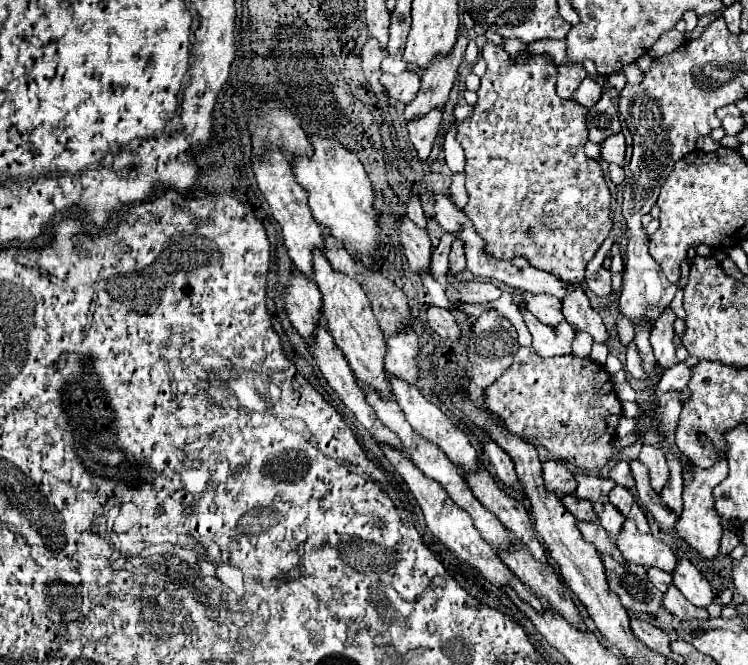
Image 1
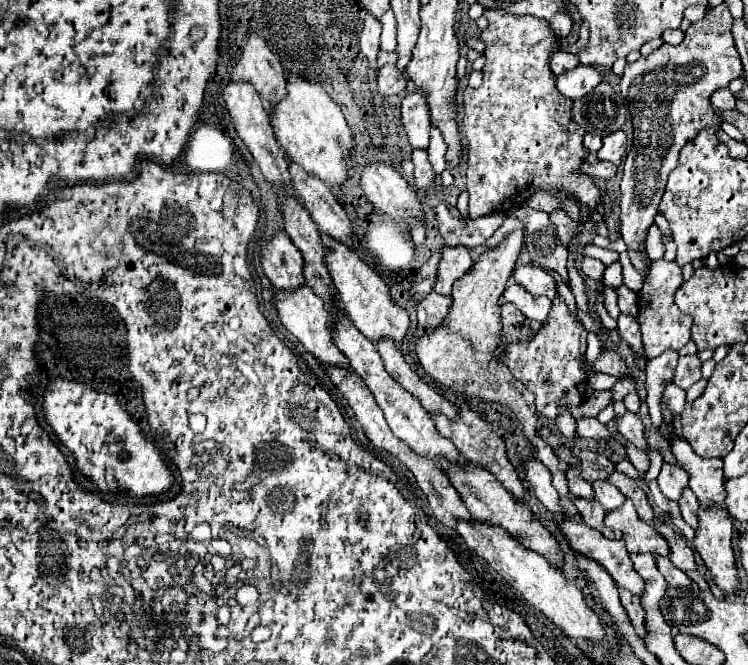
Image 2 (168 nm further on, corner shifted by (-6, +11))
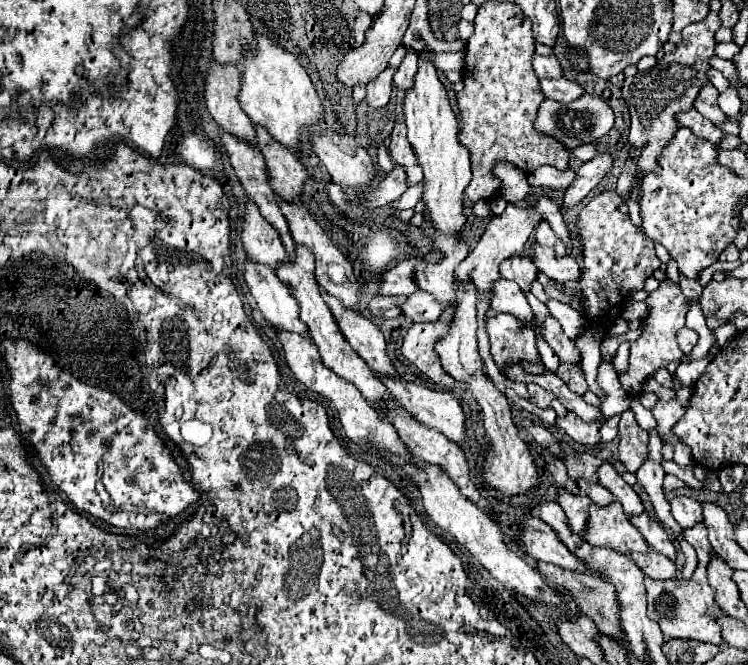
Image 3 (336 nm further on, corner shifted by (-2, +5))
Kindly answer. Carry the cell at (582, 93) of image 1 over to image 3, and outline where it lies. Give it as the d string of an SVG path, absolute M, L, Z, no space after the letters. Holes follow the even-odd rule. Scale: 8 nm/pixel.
M566 78L540 80L540 88L546 98L558 100L558 102L572 102L574 98L580 98L584 94L584 90L574 80L566 80Z

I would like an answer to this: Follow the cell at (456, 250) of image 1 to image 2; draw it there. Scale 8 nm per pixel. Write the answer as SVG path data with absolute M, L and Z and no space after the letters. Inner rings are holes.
M442 202L434 208L434 212L438 216L438 232L442 234L446 244L464 246L464 248L484 246L484 240L490 238L506 218L505 213L498 212L498 214L478 218L476 222L468 220L468 224L462 226L454 216L450 216L450 212L446 210L446 206Z

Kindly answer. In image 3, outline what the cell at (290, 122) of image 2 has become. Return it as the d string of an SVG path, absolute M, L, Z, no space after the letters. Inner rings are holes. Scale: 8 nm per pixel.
M254 34L254 42L256 50L250 50L248 40L242 40L244 70L242 88L238 92L240 106L252 122L264 126L270 134L274 134L274 140L298 152L300 132L304 132L308 126L314 126L322 118L320 98L308 72L294 54L284 50L276 40L262 34Z

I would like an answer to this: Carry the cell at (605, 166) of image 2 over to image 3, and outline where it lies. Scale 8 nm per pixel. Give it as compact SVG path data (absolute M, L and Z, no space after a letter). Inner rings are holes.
M540 166L536 172L526 174L526 178L528 178L530 186L534 186L534 188L566 190L566 188L574 182L576 172L572 172L572 170L560 172L560 170L556 170L554 166Z

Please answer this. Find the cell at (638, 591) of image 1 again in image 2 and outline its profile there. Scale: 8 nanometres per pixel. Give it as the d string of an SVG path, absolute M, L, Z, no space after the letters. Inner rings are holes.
M564 520L558 528L572 542L572 548L576 552L598 560L618 586L630 590L636 596L642 596L646 582L642 580L642 576L638 576L638 572L634 572L634 566L630 564L630 552L626 552L622 540L608 540L598 530L582 522Z

